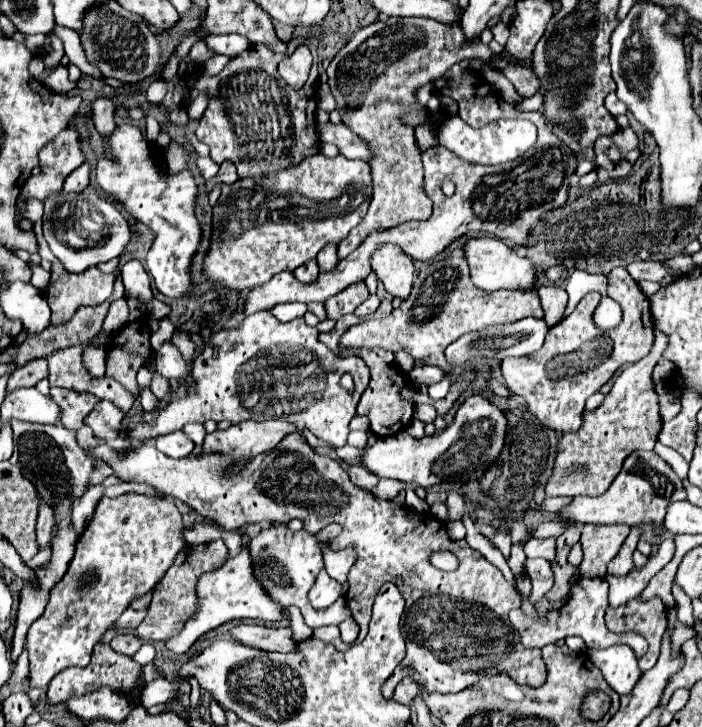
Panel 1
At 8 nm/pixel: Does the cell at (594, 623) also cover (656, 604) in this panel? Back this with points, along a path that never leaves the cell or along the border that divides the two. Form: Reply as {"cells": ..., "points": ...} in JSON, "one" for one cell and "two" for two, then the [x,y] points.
{"cells":"two","points":[[608,607],[605,614],[605,622],[611,632],[636,632],[648,642],[647,653],[638,659]]}

